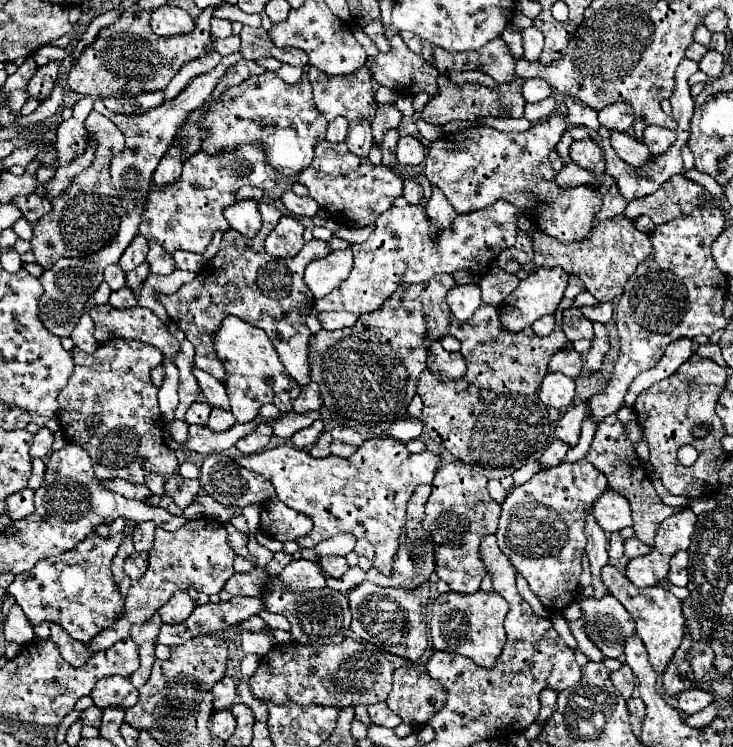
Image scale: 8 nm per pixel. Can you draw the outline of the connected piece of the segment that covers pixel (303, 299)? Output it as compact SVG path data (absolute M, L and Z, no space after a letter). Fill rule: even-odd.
M261 203L261 217L263 217L263 229L255 237L249 239L237 231L225 233L221 251L209 263L205 263L205 269L197 273L193 283L181 287L173 295L157 295L157 299L167 309L169 319L177 323L177 327L193 343L195 367L207 371L219 381L225 381L225 369L213 351L211 339L213 333L219 329L221 321L227 315L235 315L249 325L261 327L275 345L287 373L299 385L307 385L311 381L309 361L307 361L307 345L311 331L305 325L305 317L309 313L309 305L313 307L313 295L309 293L303 281L303 271L307 263L311 263L313 259L329 255L329 249L325 241L313 239L293 259L273 257L265 251L265 237L275 229L282 213L271 205Z

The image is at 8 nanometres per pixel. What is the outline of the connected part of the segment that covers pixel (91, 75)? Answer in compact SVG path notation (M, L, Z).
M131 3L121 17L99 31L95 41L87 45L79 59L73 61L67 73L67 87L73 93L89 95L89 97L119 97L119 95L141 95L163 91L169 81L179 73L179 69L201 57L209 45L209 21L211 7L204 9L195 23L193 33L185 37L159 37L151 31L149 19L151 9L141 9L139 3Z

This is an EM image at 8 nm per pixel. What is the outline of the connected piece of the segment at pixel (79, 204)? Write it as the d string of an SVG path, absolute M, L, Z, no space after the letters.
M91 111L85 121L85 129L97 139L97 155L93 163L83 173L79 173L59 197L51 199L53 209L33 227L33 255L43 269L49 269L61 257L83 257L95 253L107 247L119 231L121 221L117 215L117 191L111 183L109 165L113 155L125 149L125 137L107 117L99 115L97 111Z

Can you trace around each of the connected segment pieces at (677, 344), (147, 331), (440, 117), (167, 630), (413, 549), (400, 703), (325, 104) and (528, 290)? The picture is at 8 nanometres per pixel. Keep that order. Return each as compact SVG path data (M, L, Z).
M681 337L681 339L673 341L669 345L669 349L665 349L665 355L661 357L661 361L653 369L649 369L649 371L645 371L633 379L633 385L629 387L629 391L625 395L625 407L633 409L635 399L643 389L649 389L653 383L673 375L685 361L689 361L691 355L693 355L693 349L691 349L689 337Z
M93 305L89 315L91 315L93 323L95 323L95 339L97 339L97 343L109 341L111 335L123 337L123 339L135 339L135 341L143 341L143 343L149 343L149 345L157 347L169 359L173 359L173 353L177 353L177 349L179 349L179 341L167 331L167 325L163 321L159 321L157 315L151 313L149 309L143 309L143 307L113 309L111 305Z
M439 75L437 79L437 95L425 105L421 111L421 119L431 125L447 125L449 121L475 121L477 117L493 115L493 117L523 117L525 99L521 95L525 79L513 79L509 83L501 83L497 87L485 87L479 83L463 83L457 85L449 79L449 75Z
M231 597L229 601L197 605L189 619L181 625L161 625L157 643L165 643L169 647L181 645L197 635L211 635L213 631L223 631L237 621L253 613L265 611L265 603L259 597Z
M421 485L421 487L415 489L413 497L409 499L409 505L407 505L407 527L405 527L405 533L401 535L399 551L393 557L393 575L391 577L385 577L379 571L373 571L373 581L377 585L381 585L381 587L403 585L407 589L413 589L415 585L427 583L427 577L433 573L433 567L435 567L433 565L433 541L429 537L429 531L425 531L423 525L421 525L423 509L425 509L425 503L427 503L429 493L431 493L431 487L429 485Z
M409 663L407 667L399 667L393 673L393 689L387 697L387 705L393 713L397 713L403 723L411 725L415 731L419 729L419 725L427 725L429 717L433 717L437 711L443 709L445 705L445 697L449 697L447 689L441 687L441 681L429 677L427 667L423 663Z
M361 67L355 73L349 75L339 75L339 77L331 77L327 73L321 73L319 69L309 69L309 81L313 85L313 97L315 97L315 105L317 109L323 113L323 117L327 121L333 121L337 115L343 115L349 121L355 119L373 119L375 111L377 111L377 103L373 99L373 89L371 89L371 73L367 67Z
M537 269L525 281L521 281L521 285L513 293L509 293L509 297L499 305L501 325L505 329L517 333L517 331L525 329L525 327L533 325L539 317L555 313L561 299L563 299L567 283L569 283L569 275L563 269Z

